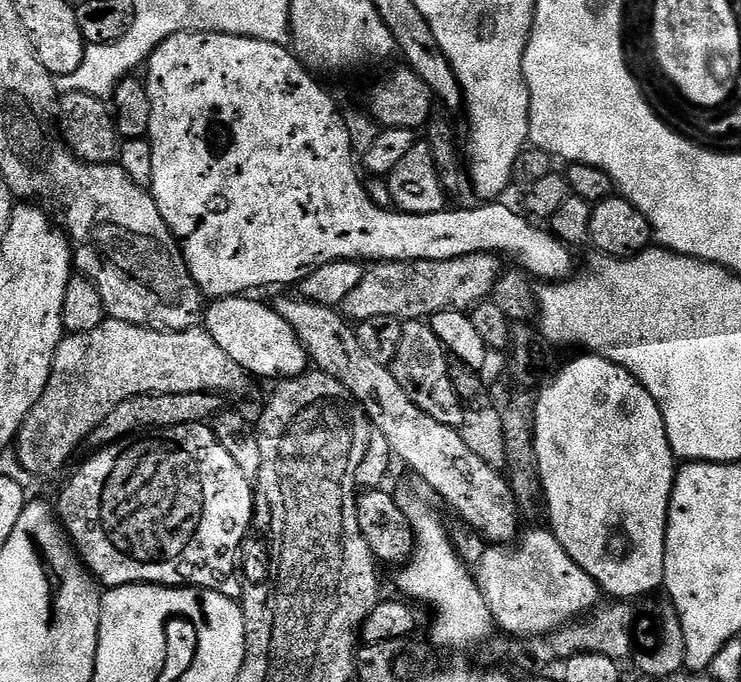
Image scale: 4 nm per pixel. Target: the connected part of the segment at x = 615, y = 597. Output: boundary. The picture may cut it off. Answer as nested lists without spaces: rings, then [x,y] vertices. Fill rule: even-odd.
[[[579,354],[544,389],[536,400],[536,409],[531,409],[531,427],[533,432],[533,446],[536,451],[537,473],[541,476],[543,488],[543,507],[546,509],[547,527],[556,535],[562,550],[594,578],[605,597],[616,602],[636,602],[639,596],[648,596],[651,592],[660,592],[664,586],[664,567],[666,566],[666,530],[668,529],[668,511],[672,487],[676,481],[678,471],[677,453],[670,446],[670,438],[666,438],[666,422],[662,418],[662,410],[658,410],[658,402],[634,379],[622,366],[605,356],[595,354]]]

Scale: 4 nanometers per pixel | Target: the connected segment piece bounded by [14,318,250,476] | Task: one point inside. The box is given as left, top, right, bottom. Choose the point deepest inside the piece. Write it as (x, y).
(92, 372)

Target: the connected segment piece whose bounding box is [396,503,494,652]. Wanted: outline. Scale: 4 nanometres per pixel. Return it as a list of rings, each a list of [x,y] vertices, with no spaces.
[[[405,503],[403,509],[412,527],[414,547],[412,555],[397,571],[401,571],[396,576],[399,595],[436,611],[432,616],[433,645],[436,643],[440,648],[460,652],[463,648],[482,643],[484,639],[487,641],[493,635],[494,621],[486,606],[486,598],[482,598],[469,565],[454,551],[454,544],[448,541],[443,522],[424,504]]]

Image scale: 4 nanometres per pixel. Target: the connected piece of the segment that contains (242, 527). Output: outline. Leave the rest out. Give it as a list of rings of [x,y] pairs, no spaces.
[[[191,424],[173,428],[157,428],[143,434],[137,434],[119,444],[109,444],[91,453],[93,456],[73,474],[68,485],[60,492],[58,519],[72,541],[85,568],[96,577],[101,585],[108,588],[121,588],[127,584],[163,584],[170,588],[208,588],[211,592],[222,594],[226,598],[239,601],[244,594],[242,583],[242,549],[245,540],[252,532],[252,518],[256,515],[256,498],[253,481],[230,458],[226,446],[218,442],[215,431],[208,424]]]

